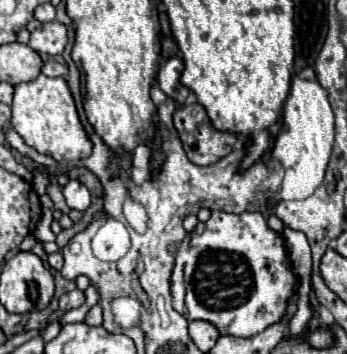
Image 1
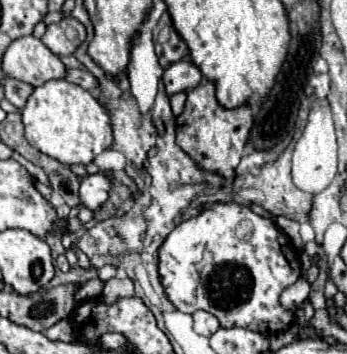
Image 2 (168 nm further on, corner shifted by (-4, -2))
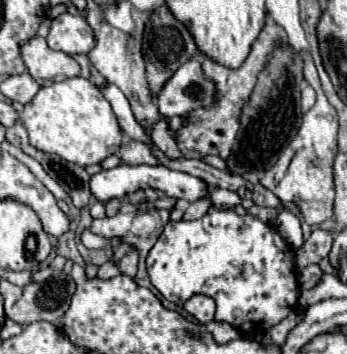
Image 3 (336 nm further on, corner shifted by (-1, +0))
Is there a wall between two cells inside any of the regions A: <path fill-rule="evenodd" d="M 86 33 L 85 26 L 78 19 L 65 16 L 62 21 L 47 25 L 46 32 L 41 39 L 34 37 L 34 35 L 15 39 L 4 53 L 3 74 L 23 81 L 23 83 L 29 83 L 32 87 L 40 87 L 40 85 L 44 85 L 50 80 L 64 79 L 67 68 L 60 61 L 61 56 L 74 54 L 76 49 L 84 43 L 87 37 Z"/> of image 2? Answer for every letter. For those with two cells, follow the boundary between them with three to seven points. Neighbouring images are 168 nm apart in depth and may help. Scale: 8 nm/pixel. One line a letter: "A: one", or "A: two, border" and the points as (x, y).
A: two, border (40, 40), (50, 49), (60, 57)

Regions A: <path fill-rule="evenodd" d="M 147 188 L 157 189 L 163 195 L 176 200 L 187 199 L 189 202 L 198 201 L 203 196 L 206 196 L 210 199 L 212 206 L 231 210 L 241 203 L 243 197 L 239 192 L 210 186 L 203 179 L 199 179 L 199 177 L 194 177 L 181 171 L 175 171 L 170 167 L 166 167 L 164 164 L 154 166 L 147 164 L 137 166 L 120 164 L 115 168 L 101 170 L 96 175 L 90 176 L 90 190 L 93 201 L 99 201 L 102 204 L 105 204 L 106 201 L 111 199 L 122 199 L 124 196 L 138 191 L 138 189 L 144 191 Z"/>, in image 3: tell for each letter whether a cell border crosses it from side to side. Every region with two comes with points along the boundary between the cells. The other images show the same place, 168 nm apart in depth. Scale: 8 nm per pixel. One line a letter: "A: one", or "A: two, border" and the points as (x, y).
A: one

